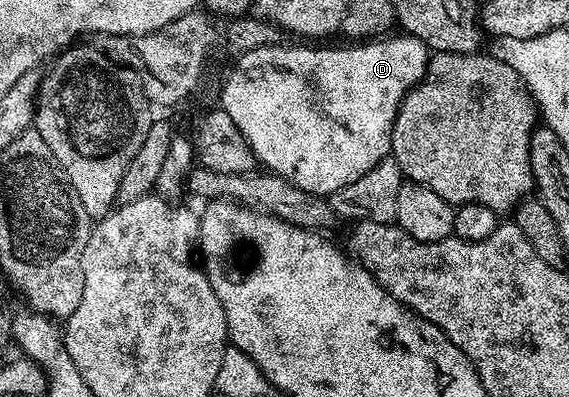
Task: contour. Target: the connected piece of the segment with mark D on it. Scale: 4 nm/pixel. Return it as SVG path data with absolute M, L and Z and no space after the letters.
M399 33L399 38L395 36L386 36L381 40L370 40L365 44L348 44L346 48L326 48L316 50L312 44L298 44L302 46L286 46L279 44L277 46L265 46L248 50L237 55L238 67L226 78L226 83L222 86L222 101L220 106L232 116L232 124L240 128L240 132L252 148L255 159L262 162L267 171L272 174L278 174L281 178L291 182L296 188L300 188L306 194L315 196L329 196L340 188L352 184L352 180L360 180L364 172L372 172L376 164L380 164L383 158L391 153L390 134L394 131L394 121L398 115L398 110L402 106L402 100L411 88L418 85L426 77L426 64L430 60L431 51L427 50L424 43L419 38L411 38L409 34Z

